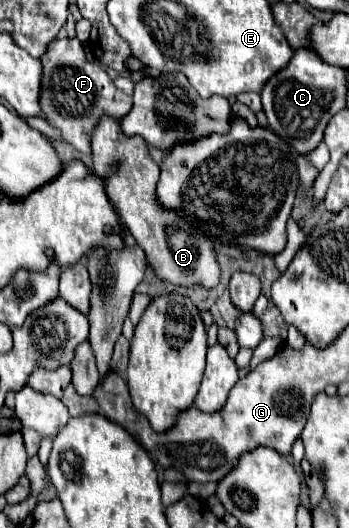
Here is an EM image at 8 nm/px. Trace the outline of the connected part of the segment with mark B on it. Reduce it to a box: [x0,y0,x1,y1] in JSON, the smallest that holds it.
[91,114,219,286]

